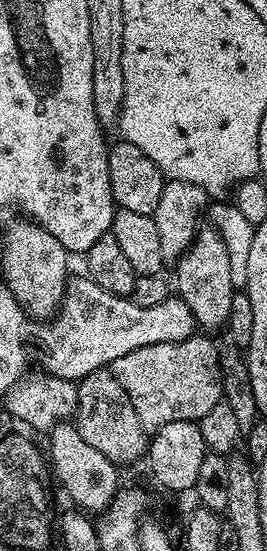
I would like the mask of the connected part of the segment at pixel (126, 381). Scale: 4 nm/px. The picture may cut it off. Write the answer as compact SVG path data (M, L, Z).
M196 333L184 341L144 345L144 349L132 349L132 353L116 357L113 375L132 401L132 408L147 433L156 432L172 421L200 421L204 413L212 410L212 405L223 402L222 367L210 339L213 338Z

